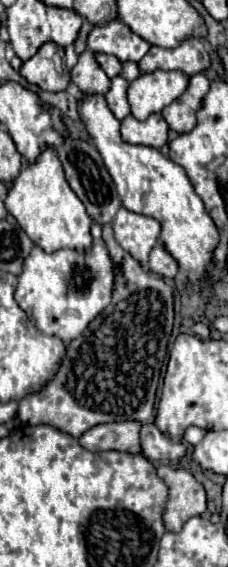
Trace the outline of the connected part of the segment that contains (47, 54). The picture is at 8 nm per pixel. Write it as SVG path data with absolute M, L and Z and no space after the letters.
M44 44L36 56L32 56L28 62L22 64L20 74L30 82L36 84L38 88L46 90L46 92L62 92L68 88L70 84L70 74L64 68L64 74L56 74L54 68L54 56L64 56L62 50L58 50L56 44Z

